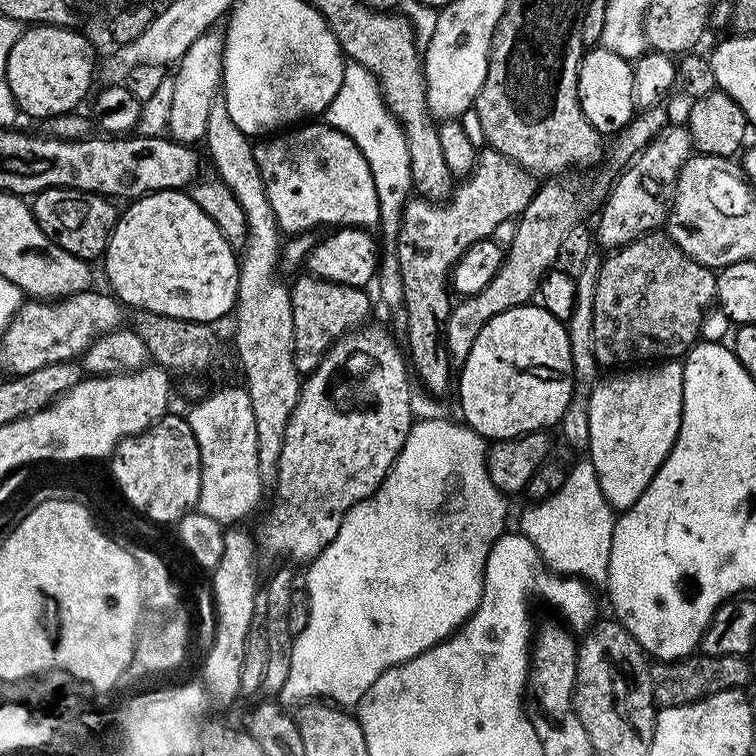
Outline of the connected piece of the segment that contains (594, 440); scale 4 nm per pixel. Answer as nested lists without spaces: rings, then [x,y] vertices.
[[[666,360],[617,372],[617,376],[605,375],[590,394],[590,442],[586,452],[598,474],[602,494],[613,509],[623,510],[642,498],[678,438],[684,409],[684,366],[680,360]]]

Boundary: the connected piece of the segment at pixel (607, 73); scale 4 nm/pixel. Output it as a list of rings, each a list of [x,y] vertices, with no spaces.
[[[601,46],[589,47],[580,63],[578,78],[578,98],[580,108],[586,114],[590,126],[601,134],[618,134],[631,122],[637,111],[634,94],[634,76],[632,64],[618,52],[612,52]]]

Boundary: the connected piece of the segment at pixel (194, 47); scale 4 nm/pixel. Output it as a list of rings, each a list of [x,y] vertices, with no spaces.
[[[213,30],[202,34],[182,54],[182,58],[174,65],[174,99],[171,100],[168,118],[167,135],[179,144],[196,146],[206,134],[206,118],[210,116],[210,106],[218,98],[224,78],[224,32]]]

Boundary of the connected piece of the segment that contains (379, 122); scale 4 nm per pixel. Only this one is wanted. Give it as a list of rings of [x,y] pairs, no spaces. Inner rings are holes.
[[[351,62],[344,65],[342,86],[338,86],[338,94],[334,94],[334,102],[330,102],[326,123],[352,139],[354,146],[362,150],[362,158],[366,158],[370,166],[370,174],[374,174],[374,186],[378,190],[380,199],[380,224],[382,229],[384,228],[382,259],[378,264],[380,296],[390,307],[399,309],[404,303],[404,287],[402,270],[398,262],[396,236],[400,228],[400,215],[404,212],[409,194],[413,191],[410,154],[404,131],[391,110],[384,105],[384,97],[380,95],[380,86],[376,77],[360,64]]]

